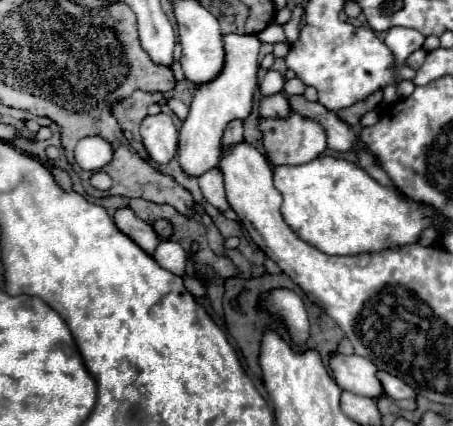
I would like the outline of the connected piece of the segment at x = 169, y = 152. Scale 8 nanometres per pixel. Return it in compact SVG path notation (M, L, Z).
M159 112L155 116L147 116L141 122L141 136L149 156L159 162L167 164L177 152L177 128L169 114Z

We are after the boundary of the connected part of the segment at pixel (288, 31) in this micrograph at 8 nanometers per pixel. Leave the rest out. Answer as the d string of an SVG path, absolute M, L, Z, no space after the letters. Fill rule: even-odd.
M295 8L291 14L291 20L287 24L283 24L283 30L285 30L285 36L289 38L289 44L295 44L299 38L301 18L303 18L303 8Z

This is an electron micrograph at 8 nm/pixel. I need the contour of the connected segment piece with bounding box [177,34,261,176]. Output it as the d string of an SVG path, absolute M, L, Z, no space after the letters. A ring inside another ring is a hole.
M225 34L225 64L217 78L211 82L193 86L189 90L193 94L193 102L189 106L189 116L185 118L179 130L179 162L185 174L201 176L203 172L215 168L221 156L221 136L227 124L235 118L245 120L253 110L253 96L257 88L257 70L259 70L259 46L257 36L251 34Z

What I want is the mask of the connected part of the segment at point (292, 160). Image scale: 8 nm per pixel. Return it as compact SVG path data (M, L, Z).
M291 112L287 120L271 120L261 118L261 132L263 132L263 146L267 152L267 158L273 166L297 166L307 164L309 160L315 160L323 154L327 148L327 136L319 122L301 118L299 114Z

